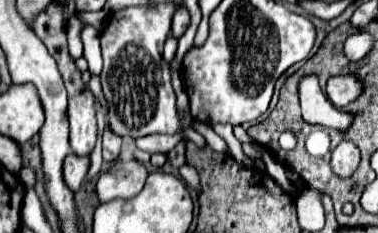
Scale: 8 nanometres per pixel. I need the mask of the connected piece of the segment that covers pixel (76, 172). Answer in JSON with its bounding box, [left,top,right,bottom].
[63,154,89,190]

